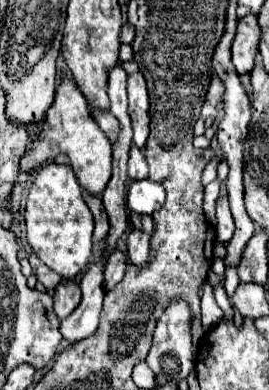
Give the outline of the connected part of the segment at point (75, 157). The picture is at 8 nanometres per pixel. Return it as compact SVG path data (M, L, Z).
M61 79L55 101L53 101L51 109L47 111L47 119L43 121L41 135L35 141L33 149L27 151L25 157L21 159L21 171L33 173L47 159L57 157L57 153L69 155L71 167L75 169L79 183L87 193L101 195L101 191L107 187L107 183L111 179L111 143L105 137L105 133L97 127L97 123L93 121L85 97L81 95L81 91L77 91L77 87L71 79Z

